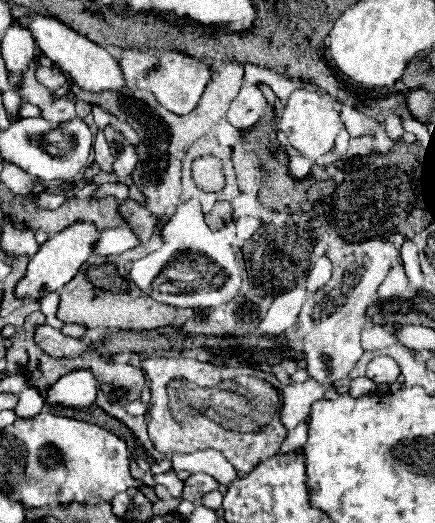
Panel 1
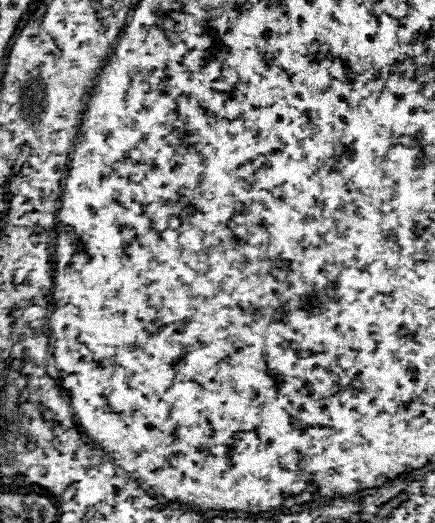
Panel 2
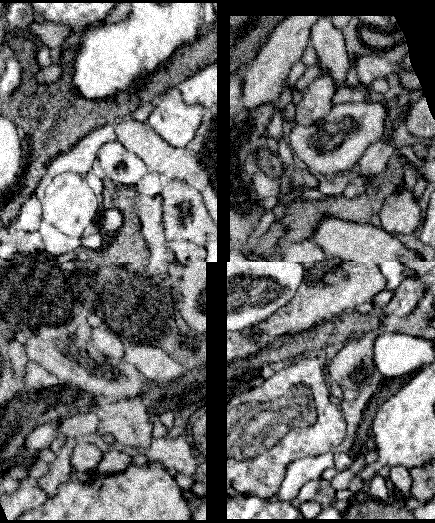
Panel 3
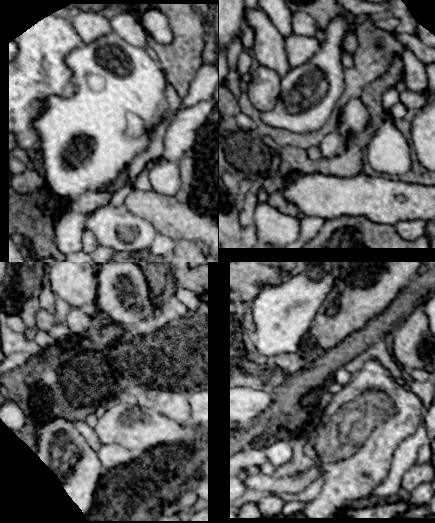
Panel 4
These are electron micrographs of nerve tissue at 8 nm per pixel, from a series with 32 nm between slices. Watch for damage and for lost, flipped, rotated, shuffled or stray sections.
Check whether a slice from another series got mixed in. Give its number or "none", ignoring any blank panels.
2

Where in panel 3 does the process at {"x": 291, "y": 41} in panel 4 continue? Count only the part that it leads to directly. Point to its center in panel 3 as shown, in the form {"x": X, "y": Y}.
{"x": 343, "y": 95}

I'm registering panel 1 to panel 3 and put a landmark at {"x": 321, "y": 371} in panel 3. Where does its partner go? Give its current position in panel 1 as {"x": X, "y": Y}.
{"x": 153, "y": 376}

